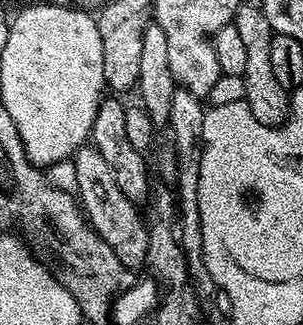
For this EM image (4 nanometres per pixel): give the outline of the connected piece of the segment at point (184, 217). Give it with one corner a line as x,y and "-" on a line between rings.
184,89
173,92
171,109
167,130
173,134
173,147
177,150
177,209
179,212
179,234
181,248
184,251
185,260
189,263
202,262
204,260
201,214
199,213
199,165
201,164
201,130
203,129
203,117
206,108
201,107
202,100
198,96
190,95

